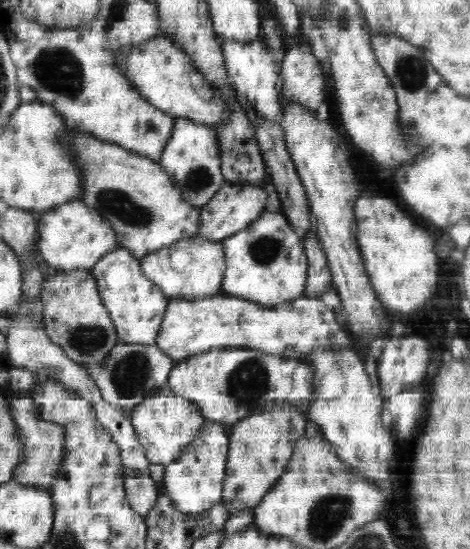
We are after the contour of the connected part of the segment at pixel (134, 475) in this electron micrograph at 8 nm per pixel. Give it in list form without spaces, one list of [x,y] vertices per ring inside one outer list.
[[[124,468],[124,487],[131,508],[145,516],[155,506],[159,498],[156,481],[151,478],[149,470],[138,471],[136,468]]]

